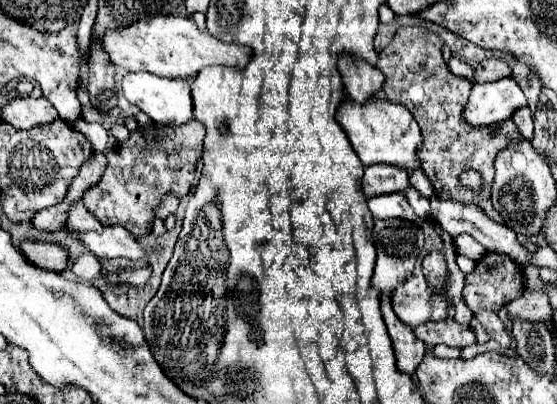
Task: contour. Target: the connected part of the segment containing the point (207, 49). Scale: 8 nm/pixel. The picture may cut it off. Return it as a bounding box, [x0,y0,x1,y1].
[103,16,251,78]

